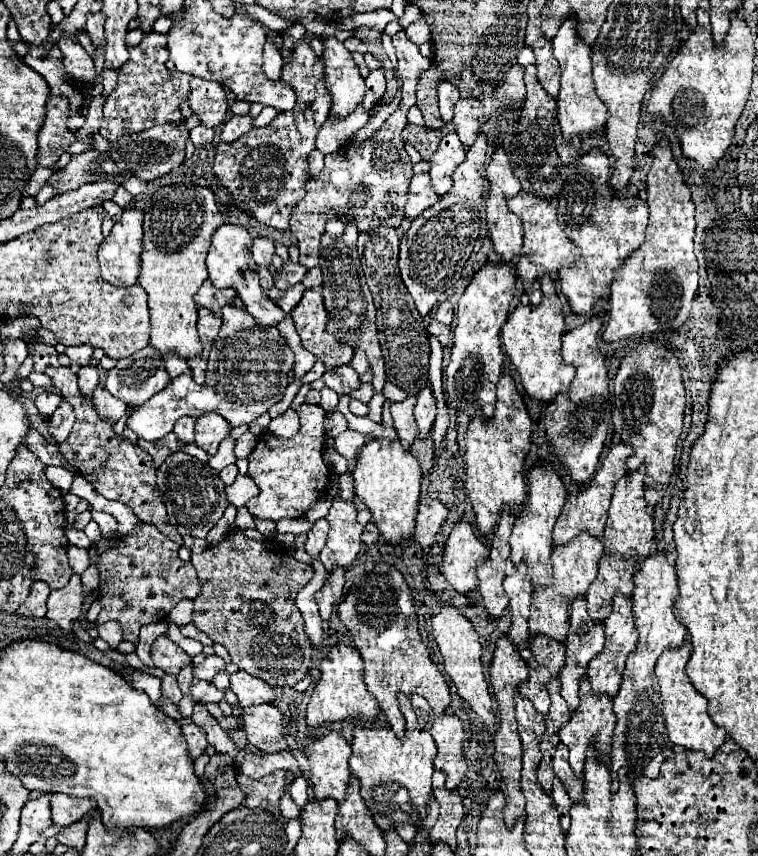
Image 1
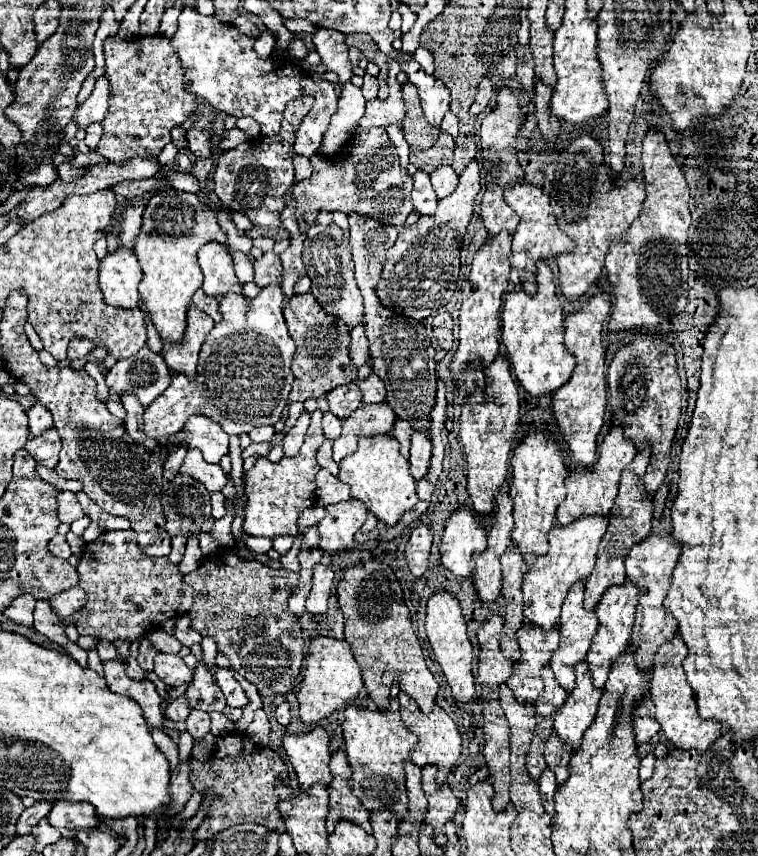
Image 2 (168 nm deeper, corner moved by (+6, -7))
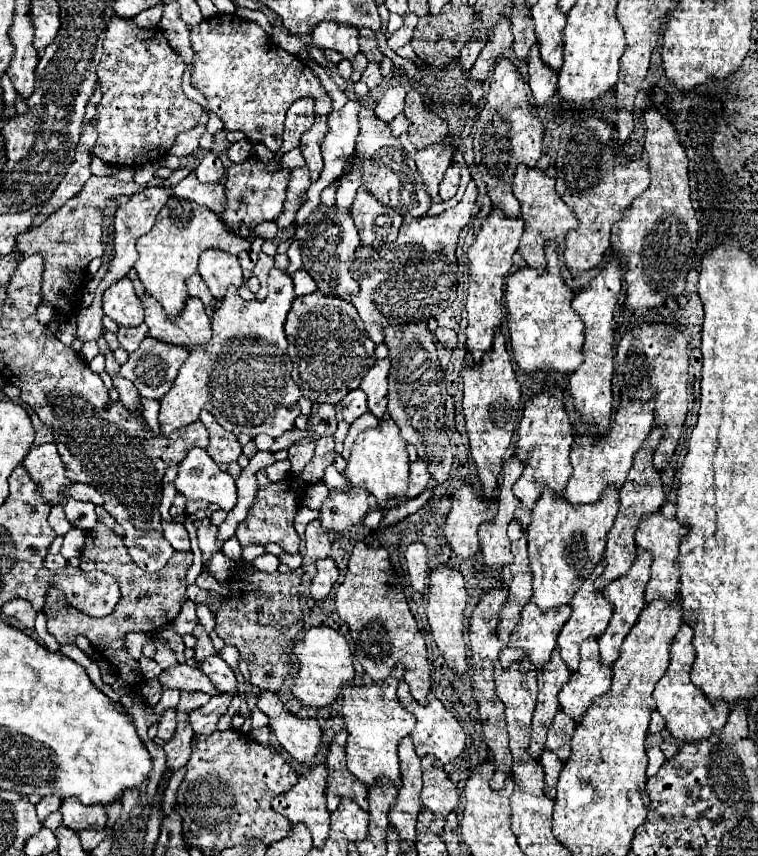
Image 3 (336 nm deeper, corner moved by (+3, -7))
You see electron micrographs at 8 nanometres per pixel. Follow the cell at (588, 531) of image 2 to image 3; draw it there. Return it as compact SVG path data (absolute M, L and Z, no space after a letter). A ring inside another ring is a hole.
M607 488L599 502L577 508L567 506L567 500L563 496L551 494L549 490L541 494L527 528L529 568L533 574L531 600L539 606L539 610L545 612L571 602L573 594L579 590L587 574L591 574L591 568L599 564L603 556L605 538L615 522L617 506L619 492L615 488Z

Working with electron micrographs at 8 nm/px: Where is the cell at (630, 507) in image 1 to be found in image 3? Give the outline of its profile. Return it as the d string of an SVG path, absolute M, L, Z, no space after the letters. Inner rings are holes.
M653 428L651 430L651 434L647 436L647 440L641 446L639 454L635 454L633 468L629 470L623 488L619 490L619 514L615 518L613 528L607 534L607 546L605 546L605 552L603 552L603 564L605 564L605 568L603 568L603 574L595 580L595 590L597 592L601 592L611 580L615 580L615 578L619 578L619 576L623 576L623 574L629 572L629 568L633 566L635 556L637 556L635 532L639 528L639 522L641 522L643 516L647 516L651 512L657 512L661 508L663 500L665 500L661 476L653 468L653 452L655 452L655 446L657 446L657 442L661 438L661 432L663 432L663 428Z

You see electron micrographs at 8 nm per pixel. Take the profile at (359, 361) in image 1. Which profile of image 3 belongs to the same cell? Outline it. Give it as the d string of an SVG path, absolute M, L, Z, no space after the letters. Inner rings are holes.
M475 180L467 184L461 202L437 216L423 216L419 220L407 220L401 224L399 236L391 246L381 248L359 248L353 276L361 290L351 298L357 308L369 338L375 344L383 342L381 326L405 324L405 322L429 322L449 308L459 294L459 264L455 248L459 232L471 220L471 210L477 200Z

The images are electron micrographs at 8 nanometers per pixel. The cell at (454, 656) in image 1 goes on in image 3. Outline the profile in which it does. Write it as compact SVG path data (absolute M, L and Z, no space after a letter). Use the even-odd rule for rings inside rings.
M435 566L429 576L429 604L427 604L427 618L431 626L431 634L435 644L439 646L447 666L457 674L463 676L467 672L467 646L463 640L463 612L467 606L467 592L465 580L459 570L451 566Z

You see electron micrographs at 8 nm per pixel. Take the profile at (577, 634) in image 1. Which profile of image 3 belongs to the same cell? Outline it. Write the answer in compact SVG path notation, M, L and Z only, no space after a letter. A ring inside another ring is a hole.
M597 564L597 566L593 568L591 576L589 576L589 578L581 584L581 588L575 592L575 596L573 596L573 600L571 600L573 612L571 612L569 620L565 622L563 630L561 630L559 636L557 636L557 646L559 646L561 658L563 658L563 662L569 666L571 672L575 672L575 670L579 668L579 646L581 646L585 640L589 640L589 638L601 636L603 630L605 630L607 624L609 624L609 618L611 618L611 604L609 604L601 594L597 594L595 588L593 588L593 582L595 582L595 578L601 574L601 570L603 570L603 564Z

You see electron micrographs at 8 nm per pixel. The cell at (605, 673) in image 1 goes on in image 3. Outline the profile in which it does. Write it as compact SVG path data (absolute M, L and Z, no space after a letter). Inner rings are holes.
M639 552L637 558L635 558L635 564L631 566L629 574L609 582L605 588L603 588L603 598L607 598L607 602L613 604L613 616L611 616L611 622L605 630L605 634L597 640L599 642L599 654L601 654L601 664L603 666L613 666L613 662L617 660L619 656L619 648L621 648L621 642L623 638L629 634L629 630L633 628L633 624L637 622L639 614L643 612L643 594L645 594L645 586L649 582L649 566L651 566L651 554L647 552Z

